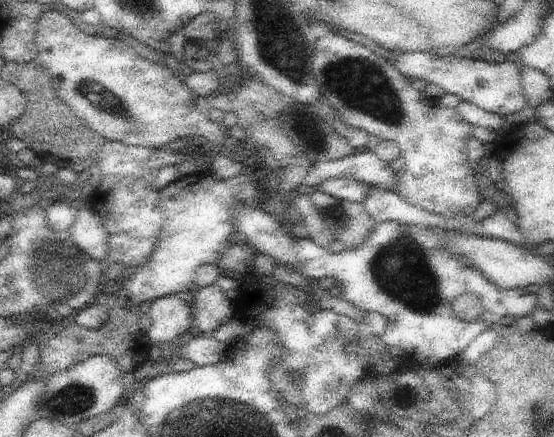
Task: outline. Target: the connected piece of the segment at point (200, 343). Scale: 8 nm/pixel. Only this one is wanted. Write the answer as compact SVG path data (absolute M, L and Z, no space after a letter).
M198 333L186 344L182 357L191 360L195 366L214 366L226 356L227 344L218 341L211 333Z

